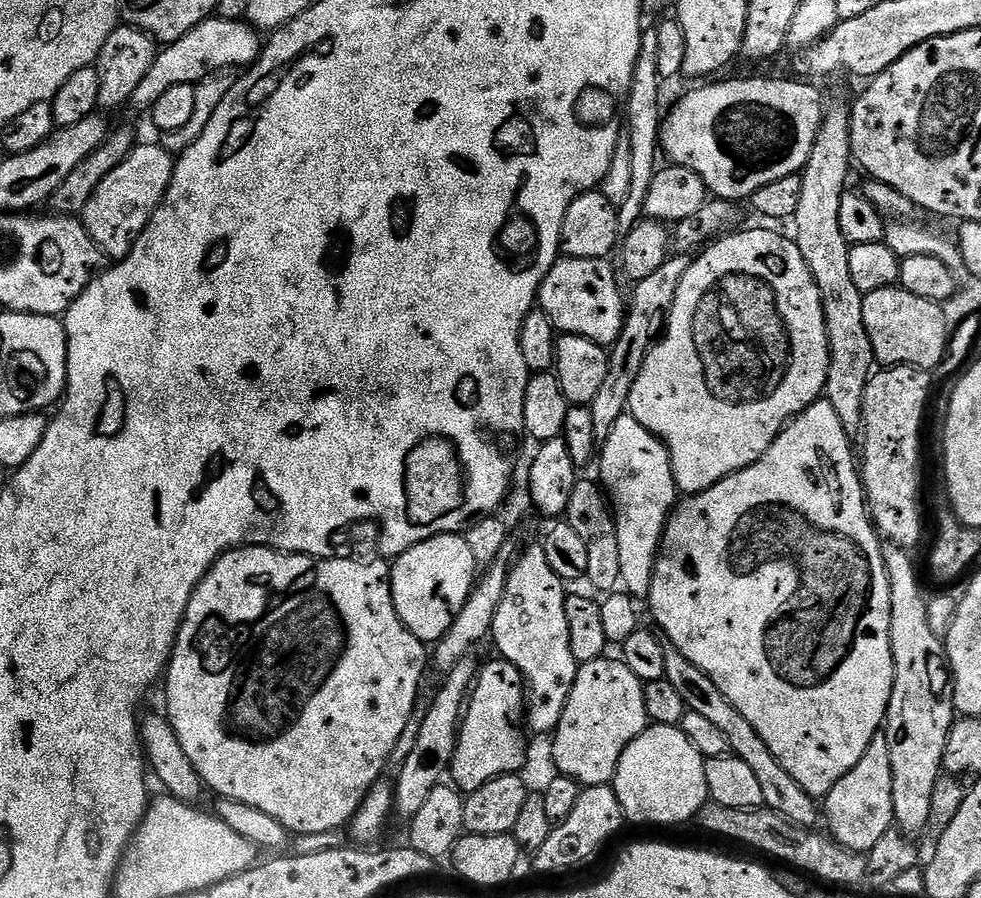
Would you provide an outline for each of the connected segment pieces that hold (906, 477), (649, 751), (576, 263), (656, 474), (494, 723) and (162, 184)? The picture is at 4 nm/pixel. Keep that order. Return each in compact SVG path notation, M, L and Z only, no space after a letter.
M898 364L877 371L868 379L866 394L862 398L862 479L866 493L868 514L879 535L887 543L905 550L920 544L920 427L924 424L924 407L928 404L928 387L932 380L922 368Z
M652 724L622 754L618 762L618 770L614 787L618 794L618 802L622 806L625 817L636 824L684 824L695 821L700 809L709 803L706 786L705 758L692 745L690 738L677 725Z
M564 256L546 274L540 287L538 307L550 318L557 333L590 338L595 344L611 346L624 325L625 297L620 297L616 272L607 259L591 260Z
M626 414L614 422L610 434L602 441L598 452L599 464L598 480L611 503L612 515L616 517L618 558L622 562L620 583L627 595L647 597L660 539L664 537L668 516L678 503L678 489L668 448L657 436L650 434L638 418Z
M495 659L477 671L460 721L460 733L452 759L450 780L452 776L451 783L464 794L478 790L478 786L486 786L486 782L499 776L511 776L525 771L523 768L524 759L528 756L529 733L524 725L524 676L518 670L518 666L514 666L509 660Z
M163 143L142 144L136 146L120 166L102 178L82 213L82 223L90 238L99 246L101 253L105 257L112 256L113 261L130 254L136 239L142 230L146 230L154 210L158 210L176 169L173 153L168 152Z

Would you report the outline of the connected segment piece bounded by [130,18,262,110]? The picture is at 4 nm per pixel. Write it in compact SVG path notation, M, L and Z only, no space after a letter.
M209 18L203 20L194 30L182 34L167 46L161 47L154 58L154 66L146 73L146 78L138 82L138 90L132 95L131 107L150 110L170 86L186 86L199 84L200 81L212 76L216 72L231 69L231 64L239 70L247 69L255 64L260 56L262 36L257 29L244 20L222 20Z

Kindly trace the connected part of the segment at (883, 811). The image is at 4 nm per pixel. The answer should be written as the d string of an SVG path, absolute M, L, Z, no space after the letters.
M881 734L874 738L874 742L870 742L870 746L866 746L866 754L862 754L858 766L854 766L854 770L850 770L850 774L846 774L846 778L842 778L842 782L838 782L838 786L834 786L834 790L830 790L830 794L823 801L822 812L826 817L826 824L828 820L827 831L831 839L850 852L867 854L874 846L874 842L878 842L878 838L882 838L882 834L886 834L893 827L893 790L894 774L890 770L890 746L886 746L886 738Z

